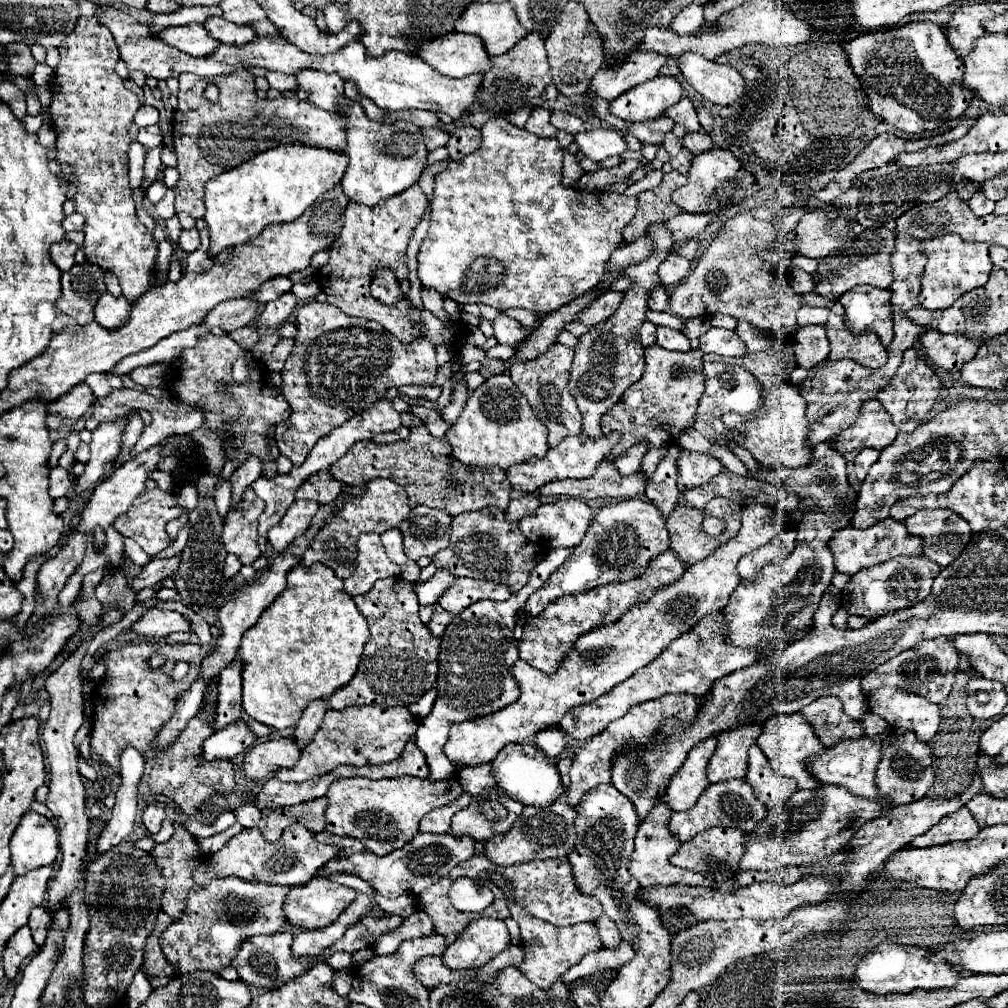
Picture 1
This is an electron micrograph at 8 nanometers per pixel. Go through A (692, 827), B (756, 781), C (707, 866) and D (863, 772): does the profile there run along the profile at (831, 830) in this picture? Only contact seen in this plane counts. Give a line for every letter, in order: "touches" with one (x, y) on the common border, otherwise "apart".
A: touches (759, 823)
B: touches (784, 804)
C: touches (744, 851)
D: touches (850, 791)

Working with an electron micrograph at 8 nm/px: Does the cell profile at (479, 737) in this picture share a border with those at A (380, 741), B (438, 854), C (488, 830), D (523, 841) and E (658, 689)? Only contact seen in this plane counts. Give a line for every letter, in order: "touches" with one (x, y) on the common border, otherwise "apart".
A: apart
B: apart
C: touches (476, 764)
D: apart
E: touches (638, 670)

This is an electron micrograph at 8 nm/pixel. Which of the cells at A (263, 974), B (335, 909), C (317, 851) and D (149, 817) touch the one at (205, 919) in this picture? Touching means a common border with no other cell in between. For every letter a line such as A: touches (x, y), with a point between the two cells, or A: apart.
A: touches (250, 936)
B: touches (285, 904)
C: touches (244, 879)
D: apart

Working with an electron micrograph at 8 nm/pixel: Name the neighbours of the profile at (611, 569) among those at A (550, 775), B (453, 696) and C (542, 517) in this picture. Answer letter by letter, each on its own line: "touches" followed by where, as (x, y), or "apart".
A: apart
B: touches (543, 585)
C: touches (586, 530)

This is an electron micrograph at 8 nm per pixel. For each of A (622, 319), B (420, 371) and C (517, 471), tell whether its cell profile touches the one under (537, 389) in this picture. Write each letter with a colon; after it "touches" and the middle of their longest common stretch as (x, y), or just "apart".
A: touches (573, 395)
B: apart
C: touches (564, 438)

